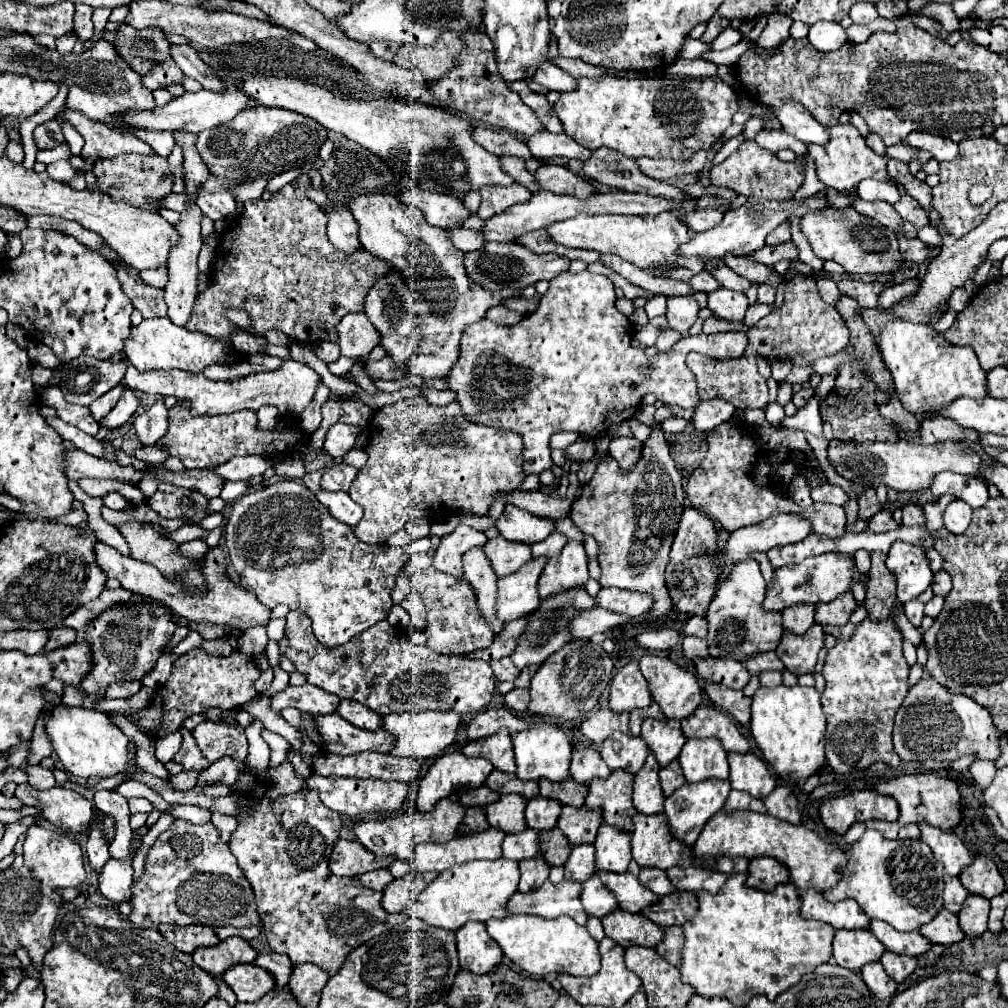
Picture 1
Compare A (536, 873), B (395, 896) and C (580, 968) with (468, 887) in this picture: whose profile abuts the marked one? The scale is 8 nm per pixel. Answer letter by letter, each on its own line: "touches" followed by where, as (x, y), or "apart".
A: touches (520, 876)
B: touches (418, 895)
C: touches (497, 918)

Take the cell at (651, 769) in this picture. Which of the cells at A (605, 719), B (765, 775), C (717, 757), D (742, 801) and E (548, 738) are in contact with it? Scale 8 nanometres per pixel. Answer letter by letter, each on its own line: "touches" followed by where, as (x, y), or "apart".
A: apart
B: apart
C: apart
D: apart
E: apart

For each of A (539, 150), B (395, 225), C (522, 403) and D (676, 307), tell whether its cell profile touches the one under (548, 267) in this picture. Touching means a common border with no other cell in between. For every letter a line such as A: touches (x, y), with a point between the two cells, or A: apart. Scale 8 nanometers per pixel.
A: apart
B: touches (480, 284)
C: touches (558, 275)
D: apart

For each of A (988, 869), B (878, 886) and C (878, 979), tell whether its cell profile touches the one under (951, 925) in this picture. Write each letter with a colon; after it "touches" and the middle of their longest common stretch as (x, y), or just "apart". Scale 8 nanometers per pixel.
A: apart
B: touches (929, 920)
C: apart

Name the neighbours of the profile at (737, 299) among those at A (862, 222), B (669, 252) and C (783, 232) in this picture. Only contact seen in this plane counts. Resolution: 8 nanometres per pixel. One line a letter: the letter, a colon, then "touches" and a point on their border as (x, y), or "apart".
A: apart
B: apart
C: apart

